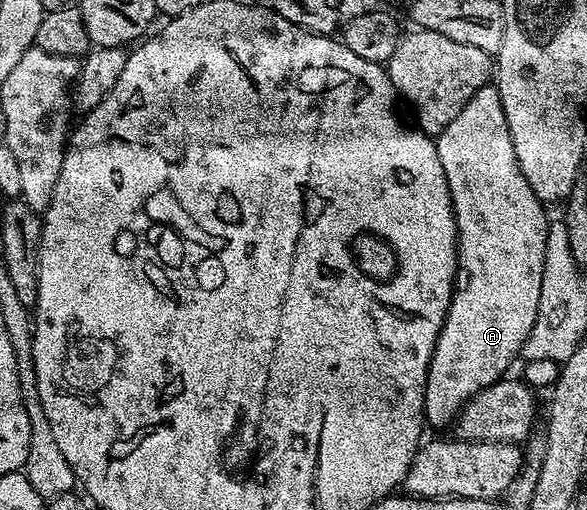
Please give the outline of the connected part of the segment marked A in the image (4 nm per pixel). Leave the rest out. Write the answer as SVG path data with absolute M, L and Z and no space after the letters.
M497 85L480 88L480 92L460 108L460 116L437 135L436 145L454 205L461 274L454 279L454 297L450 299L446 319L432 352L424 408L425 421L429 425L431 422L434 426L446 426L457 419L469 398L507 377L509 370L506 369L513 364L514 357L517 359L521 355L524 340L528 340L528 332L532 332L532 324L536 324L542 269L548 261L548 254L544 204L532 192L516 160L516 148L512 148L512 136L508 132L508 120L504 120L504 104L500 104Z

